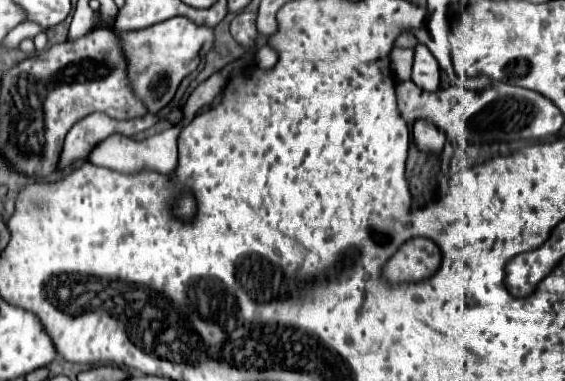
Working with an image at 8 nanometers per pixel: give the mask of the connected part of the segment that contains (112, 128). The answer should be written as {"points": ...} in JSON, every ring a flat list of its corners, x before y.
{"points":[[93,112,93,114,85,116,83,120,79,120,69,130,69,134,65,138,63,152,61,152,59,170,65,170,67,166,71,166,77,160,87,160,91,150,109,136,113,136,113,134,135,136,135,134,147,130,149,126,153,126,155,122,157,122,155,114,145,114,139,120,119,122,119,120,111,120,107,114]]}

